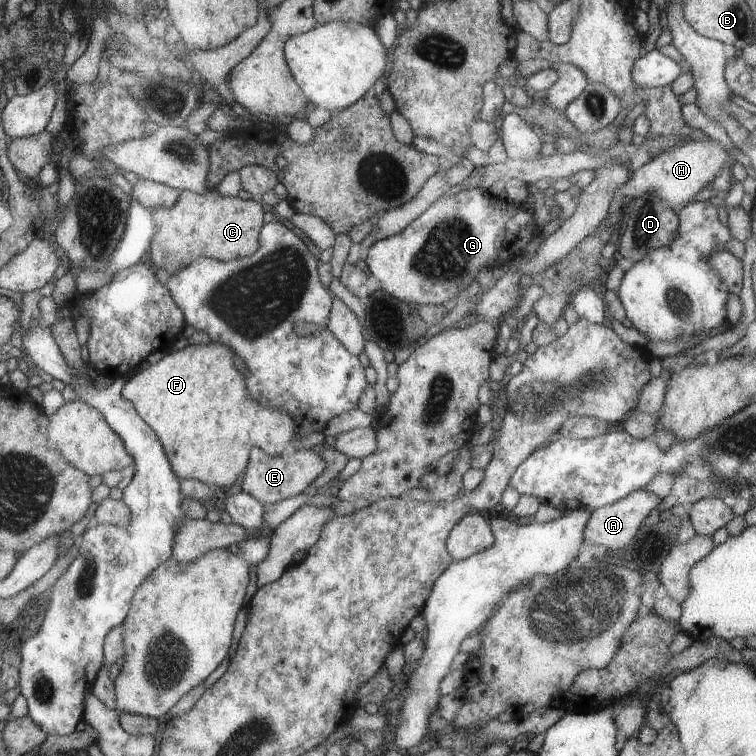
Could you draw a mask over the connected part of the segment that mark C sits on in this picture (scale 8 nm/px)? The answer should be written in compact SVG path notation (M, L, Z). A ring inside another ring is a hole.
M216 190L203 194L180 191L175 205L151 210L155 232L149 242L149 260L145 258L145 261L169 275L174 275L199 257L225 262L246 257L257 250L263 210L256 198L246 201L239 197L222 197Z

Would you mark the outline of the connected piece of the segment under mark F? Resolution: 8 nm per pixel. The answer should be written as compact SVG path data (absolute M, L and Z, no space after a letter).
M186 341L179 344L174 349L170 349L159 361L150 364L148 368L135 370L129 374L120 393L121 398L132 402L137 414L152 427L156 437L163 446L164 453L167 455L168 461L171 463L172 470L177 478L195 479L211 487L217 486L222 488L223 486L231 487L233 485L233 482L237 480L237 474L244 472L248 466L247 454L249 454L249 448L260 448L265 451L265 454L273 457L283 455L285 448L288 447L288 442L292 440L292 434L295 433L295 424L287 413L278 411L275 408L271 409L270 407L261 406L260 403L255 402L255 400L249 396L248 390L245 390L245 386L243 386L243 376L233 368L231 350L229 350L227 346L223 346L223 344L213 344L211 341L206 345L192 344Z

